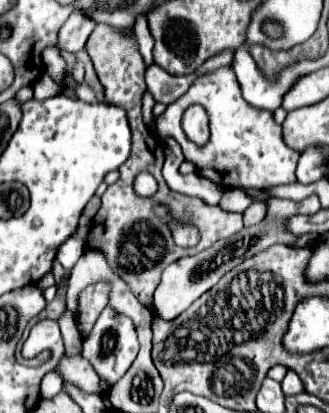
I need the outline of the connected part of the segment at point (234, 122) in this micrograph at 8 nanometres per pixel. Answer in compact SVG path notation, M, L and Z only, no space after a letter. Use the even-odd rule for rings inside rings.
M219 67L211 73L197 77L185 95L167 105L167 109L159 117L155 117L155 131L159 135L173 137L183 147L185 159L197 165L199 175L211 179L225 189L267 189L297 181L295 167L299 161L299 153L291 151L285 145L281 125L275 123L273 111L255 109L241 97L239 83L231 67ZM193 103L199 103L209 115L211 139L205 147L191 145L191 141L183 137L183 129L179 127L183 109Z

